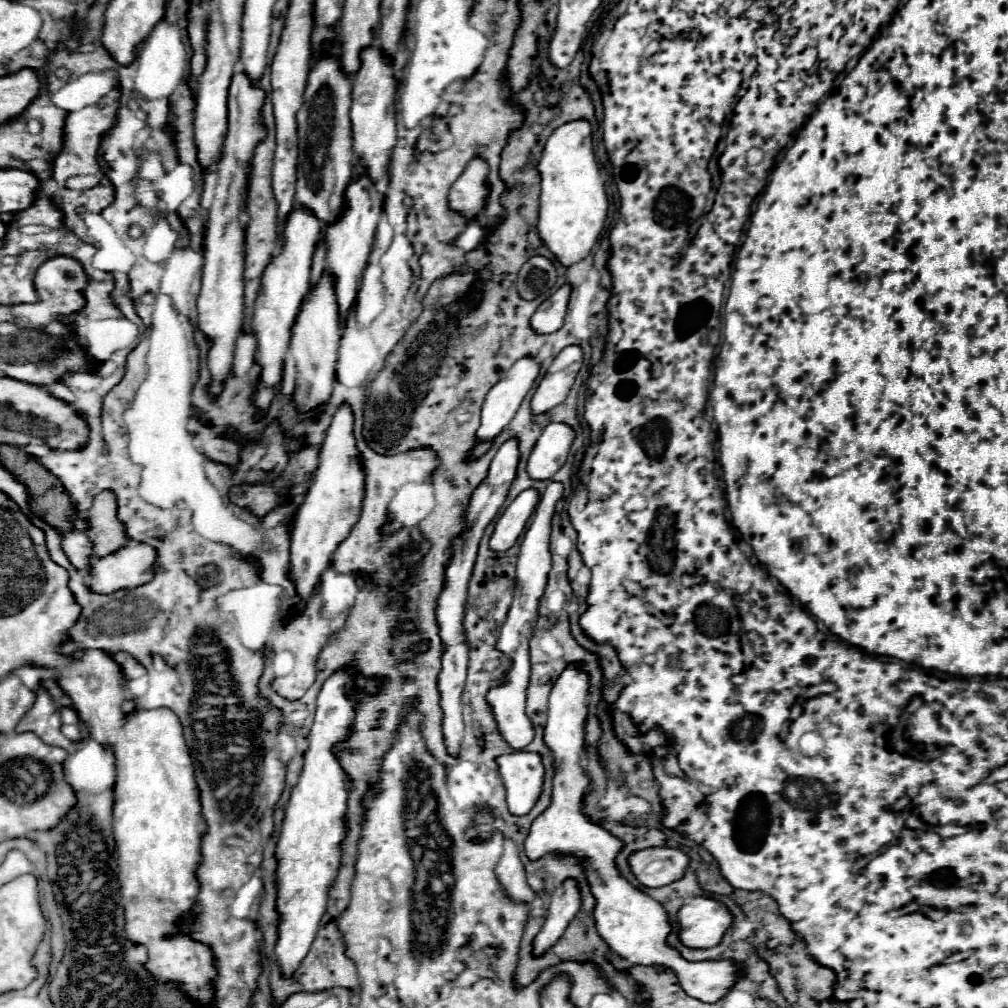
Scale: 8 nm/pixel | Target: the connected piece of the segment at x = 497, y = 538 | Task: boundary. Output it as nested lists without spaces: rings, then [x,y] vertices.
[[[524,490],[520,496],[516,496],[516,500],[502,512],[500,520],[496,522],[494,534],[488,542],[492,552],[506,552],[510,550],[516,540],[520,538],[520,534],[524,532],[524,526],[528,522],[528,518],[532,516],[536,504],[538,504],[538,492],[532,490]]]

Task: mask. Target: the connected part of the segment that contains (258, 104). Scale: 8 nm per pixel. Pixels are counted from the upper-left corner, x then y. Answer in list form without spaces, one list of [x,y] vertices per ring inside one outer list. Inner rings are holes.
[[[244,74],[234,76],[230,88],[230,130],[224,142],[224,152],[220,162],[216,164],[216,188],[214,200],[210,206],[208,218],[208,236],[206,236],[206,250],[204,250],[204,270],[202,270],[202,288],[198,294],[198,328],[204,336],[212,342],[208,352],[208,368],[212,382],[208,392],[218,396],[224,388],[224,380],[232,372],[234,362],[234,348],[236,338],[242,330],[244,320],[244,254],[242,242],[244,234],[240,228],[240,206],[242,206],[242,192],[246,184],[246,168],[254,156],[254,148],[260,140],[264,140],[266,130],[260,122],[260,110],[264,102],[264,90],[252,84]]]

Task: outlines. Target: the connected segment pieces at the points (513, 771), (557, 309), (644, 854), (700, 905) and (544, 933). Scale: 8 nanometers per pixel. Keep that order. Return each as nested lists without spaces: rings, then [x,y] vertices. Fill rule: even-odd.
[[[510,752],[498,756],[496,764],[506,788],[506,804],[510,814],[528,814],[542,792],[544,766],[540,756],[534,752]]]
[[[570,286],[558,288],[548,300],[540,304],[540,308],[534,312],[530,318],[530,328],[536,334],[552,334],[562,328],[564,316],[566,316],[566,306],[570,298]]]
[[[644,848],[632,852],[628,864],[642,886],[660,888],[684,876],[688,856],[678,848]]]
[[[706,896],[686,898],[678,912],[678,940],[686,948],[712,948],[722,940],[730,924],[732,914],[720,902]]]
[[[568,880],[564,888],[556,888],[556,892],[552,894],[544,926],[534,938],[534,950],[532,950],[534,958],[540,958],[542,954],[546,954],[562,938],[562,934],[566,932],[566,926],[574,920],[578,908],[580,908],[578,888],[576,884],[572,884],[572,880]]]

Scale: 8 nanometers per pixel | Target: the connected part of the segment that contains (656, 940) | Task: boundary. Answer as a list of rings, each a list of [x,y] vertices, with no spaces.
[[[570,664],[562,676],[556,680],[550,694],[548,722],[544,728],[544,744],[552,752],[554,778],[552,778],[552,800],[550,806],[538,814],[530,826],[530,832],[524,842],[524,852],[528,860],[540,860],[546,854],[554,854],[558,858],[574,856],[584,868],[584,876],[588,880],[590,892],[596,900],[594,906],[594,922],[598,934],[604,942],[622,958],[632,964],[660,964],[672,968],[680,980],[682,990],[702,1002],[718,1002],[724,998],[740,974],[740,968],[728,960],[716,962],[688,962],[678,950],[666,944],[666,936],[670,932],[668,914],[664,908],[638,888],[634,888],[628,880],[618,874],[614,864],[616,854],[622,850],[622,842],[606,832],[600,824],[592,824],[586,820],[582,810],[582,800],[588,790],[588,776],[580,764],[584,752],[584,722],[588,714],[586,704],[588,694],[588,674],[580,672],[576,664]]]

